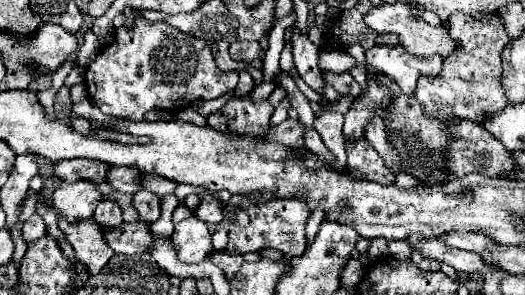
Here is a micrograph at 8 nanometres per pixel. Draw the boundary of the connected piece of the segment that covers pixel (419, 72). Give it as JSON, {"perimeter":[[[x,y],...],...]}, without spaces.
{"perimeter":[[[401,44],[373,46],[365,50],[365,56],[367,56],[369,66],[375,66],[381,74],[399,82],[399,88],[405,94],[413,94],[417,80],[421,76],[437,76],[443,68],[443,58],[439,58],[439,54],[429,56],[429,58],[415,56],[403,50]]]}

